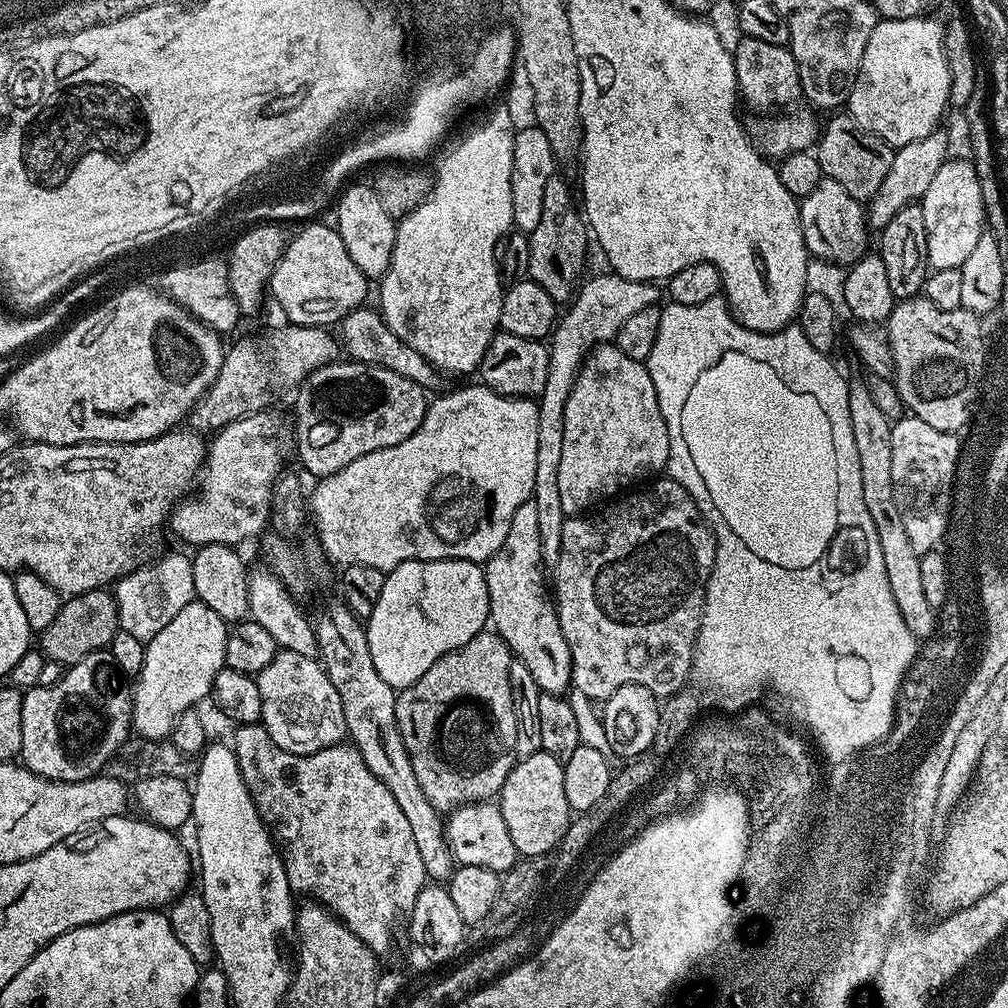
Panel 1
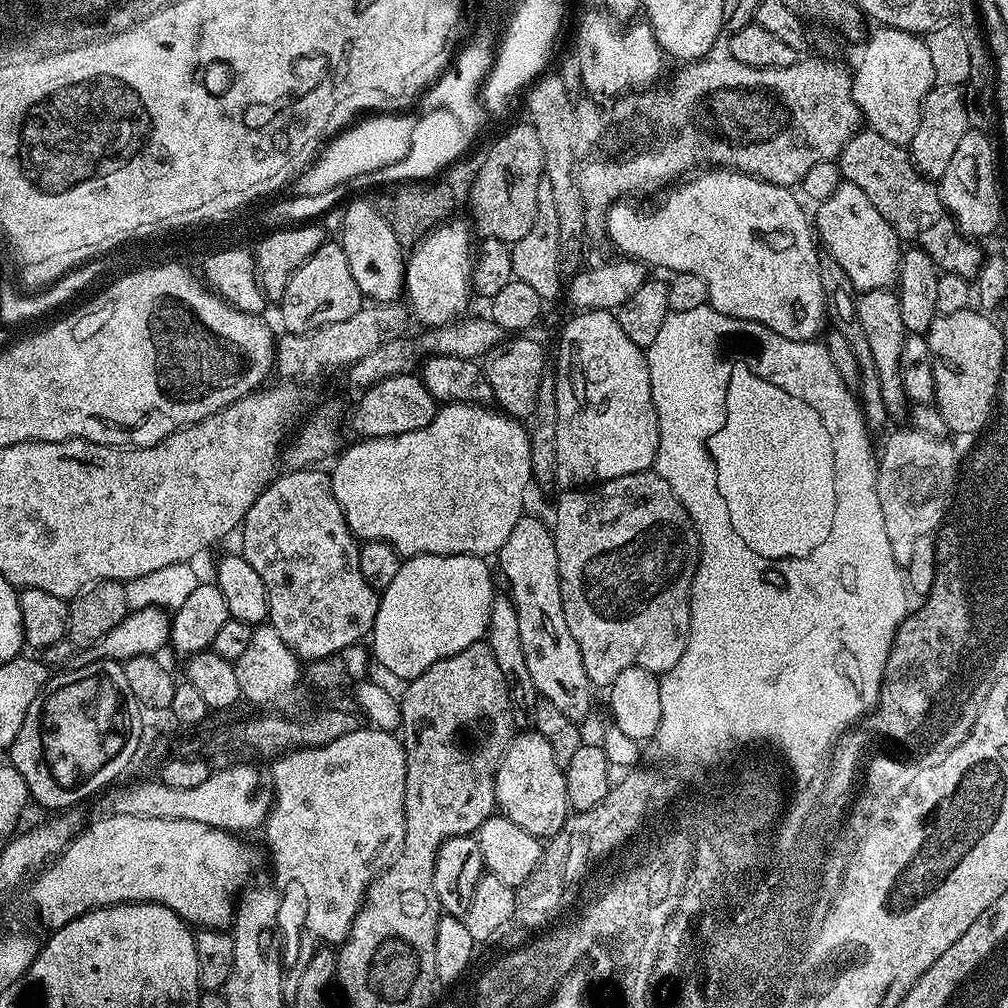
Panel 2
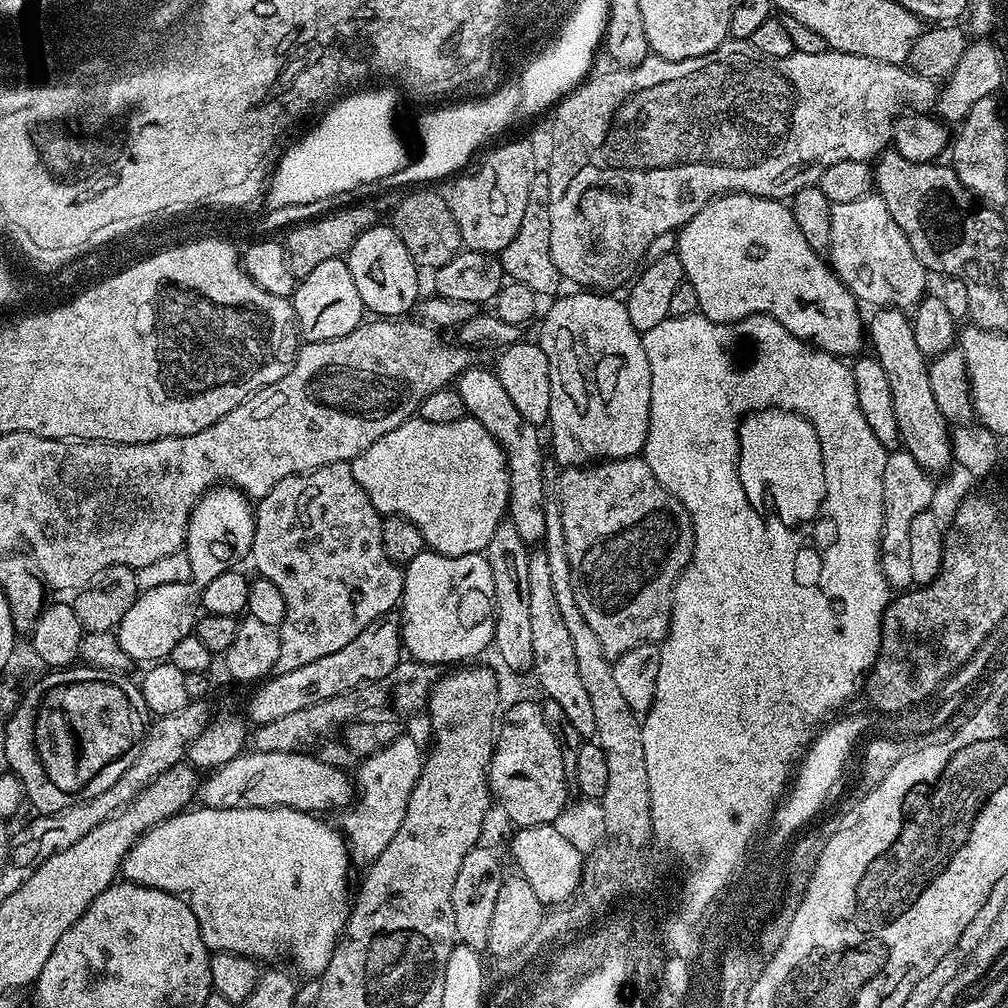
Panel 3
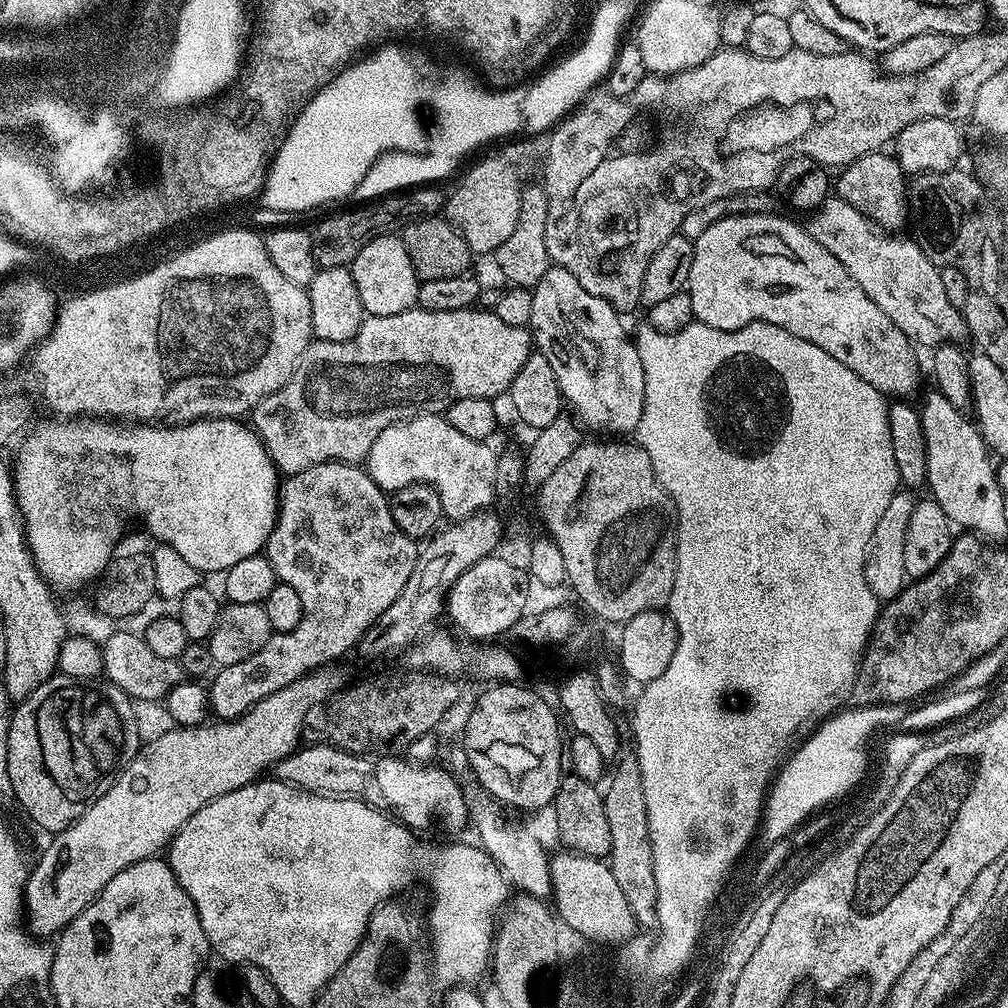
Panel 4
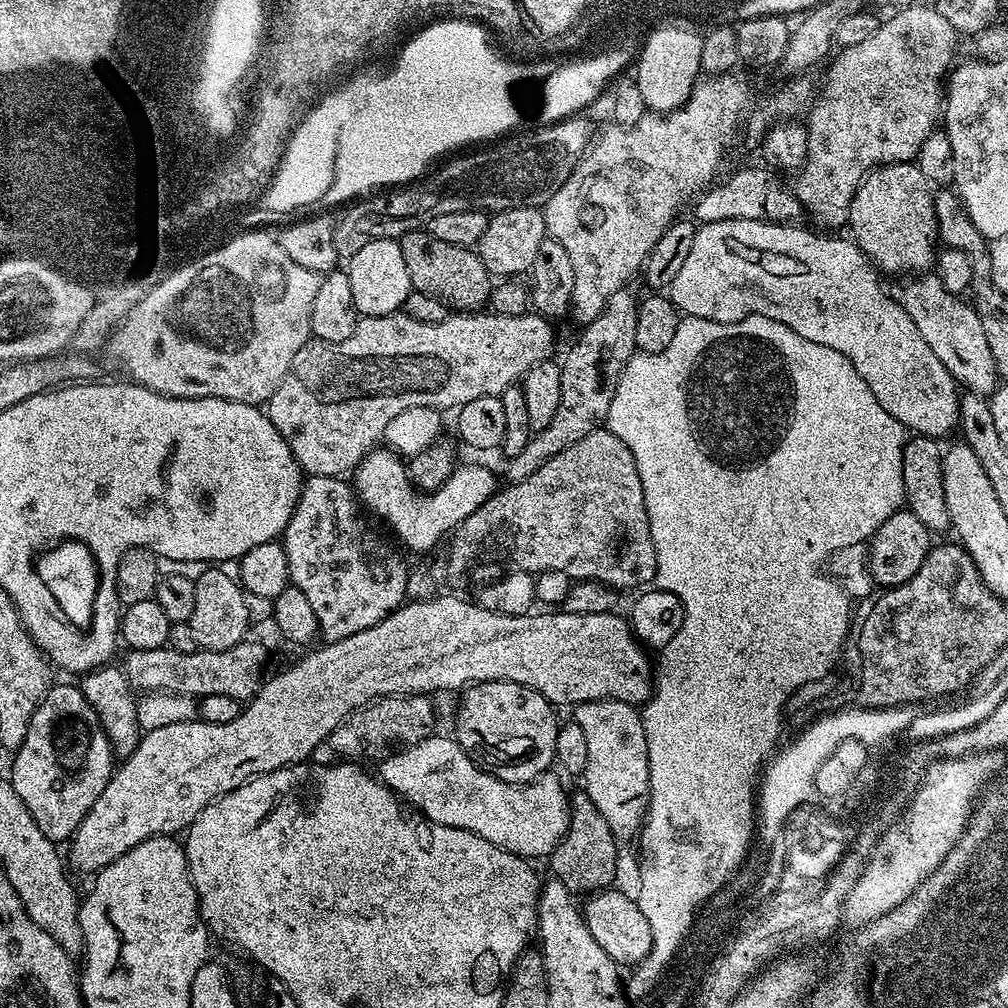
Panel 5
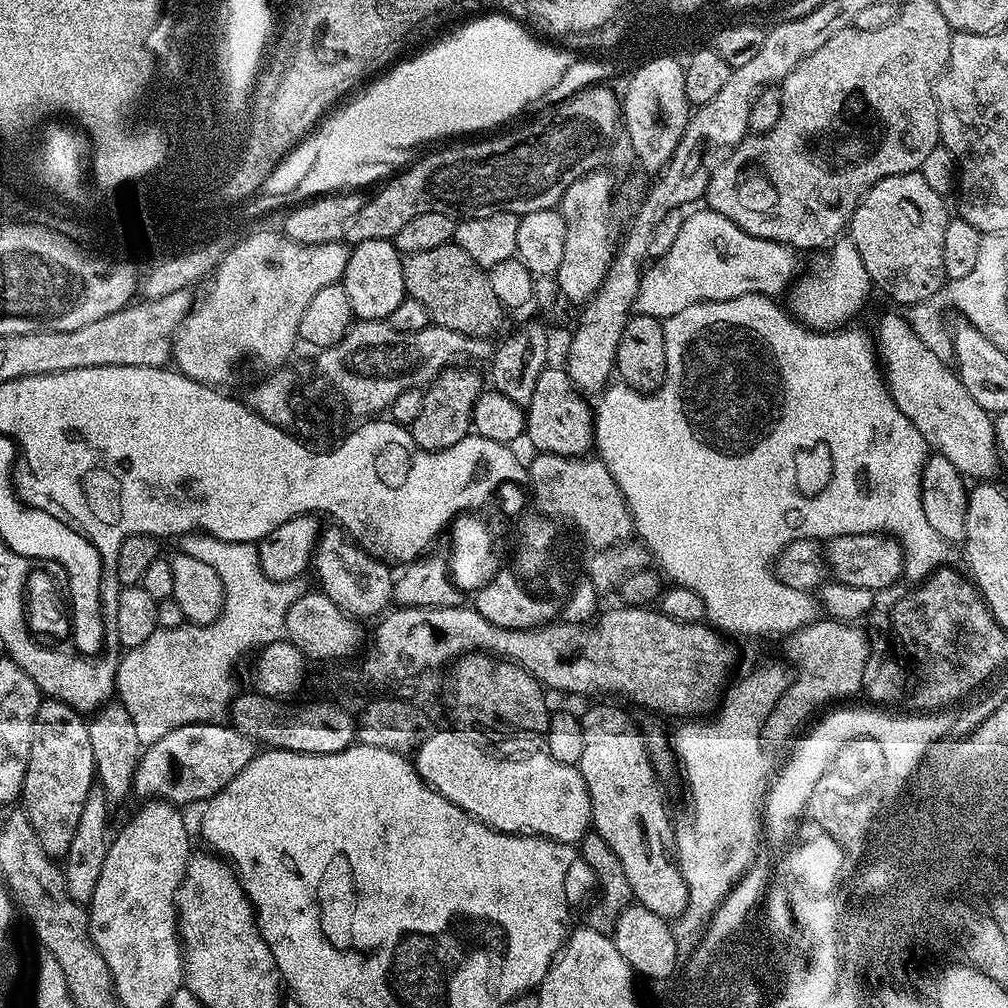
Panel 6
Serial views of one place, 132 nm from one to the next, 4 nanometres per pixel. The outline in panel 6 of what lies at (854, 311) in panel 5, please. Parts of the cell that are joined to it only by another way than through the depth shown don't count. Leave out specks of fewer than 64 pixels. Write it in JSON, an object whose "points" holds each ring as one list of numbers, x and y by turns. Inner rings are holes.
{"points":[[689,211,685,215,674,246,655,261,656,268,649,267,640,277,634,305,639,315,666,321,686,310,686,306,707,300,729,300,751,292,776,298,793,283,797,253,789,245,754,238,734,226,730,218,703,211],[888,312,880,320,880,333,874,336,878,345,878,360,882,365,884,383,888,385,888,391,892,394,892,400,914,422,914,426,922,434,924,443,928,445,933,453,948,458,957,467,961,475,971,478,976,482,988,482,1000,468,1002,453,996,446,996,425,993,417,974,398,970,398,970,390,962,386,960,377,956,375,951,367,948,368,940,361,940,356,935,347,926,345,922,338,912,329,911,323,894,313]]}

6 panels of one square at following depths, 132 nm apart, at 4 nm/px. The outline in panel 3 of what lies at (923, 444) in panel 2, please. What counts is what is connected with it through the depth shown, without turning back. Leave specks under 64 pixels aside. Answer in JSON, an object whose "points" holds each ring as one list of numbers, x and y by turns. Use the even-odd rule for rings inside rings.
{"points":[[892,450,888,453,886,470,882,477,882,502,884,503,884,525,880,535,880,569,889,585,896,590,913,587,910,567,910,522,922,514,922,510,933,507,932,495,936,488,928,469,918,466,909,452]]}

